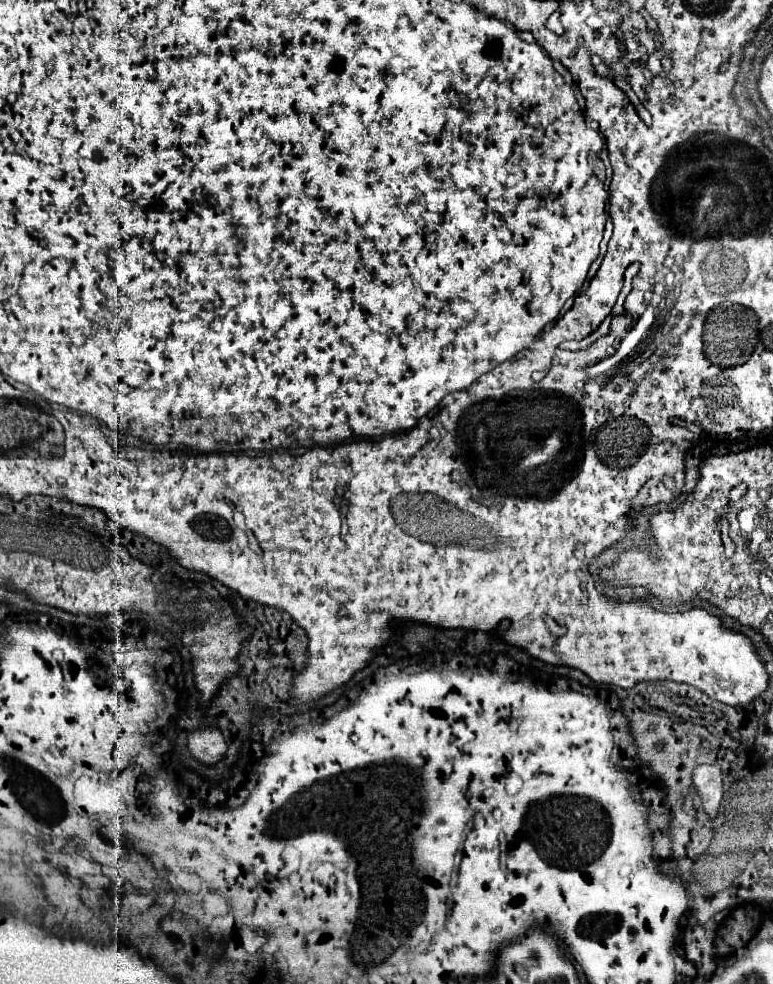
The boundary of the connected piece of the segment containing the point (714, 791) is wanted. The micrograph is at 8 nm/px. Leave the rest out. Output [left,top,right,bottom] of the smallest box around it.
[693,766,723,818]

